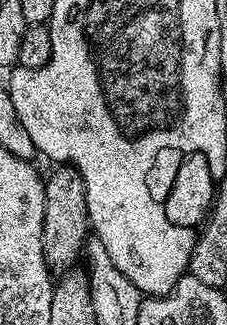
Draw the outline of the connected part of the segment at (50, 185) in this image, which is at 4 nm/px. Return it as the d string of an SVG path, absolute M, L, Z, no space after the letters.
M61 165L55 169L44 182L43 253L50 270L61 275L78 264L76 261L82 256L91 228L81 174L71 165Z

